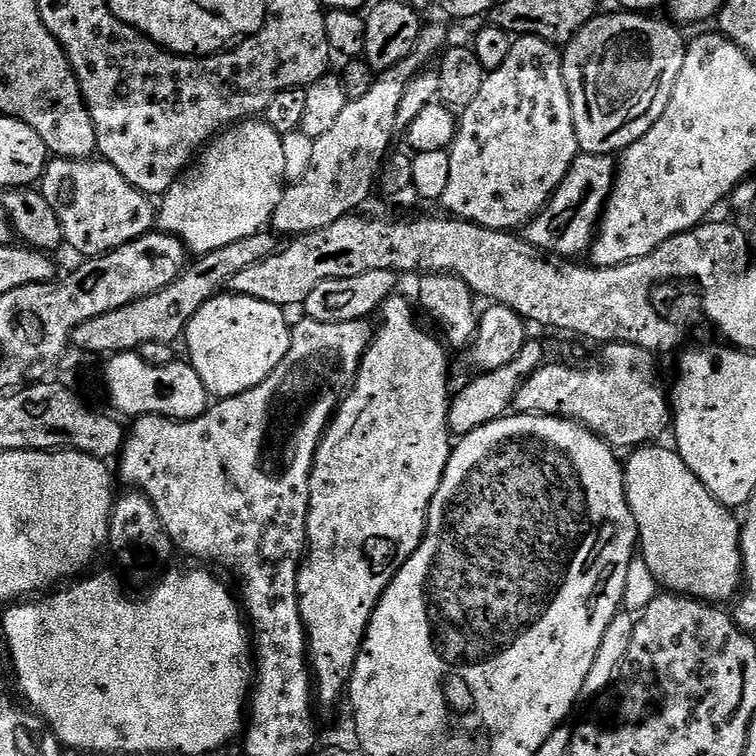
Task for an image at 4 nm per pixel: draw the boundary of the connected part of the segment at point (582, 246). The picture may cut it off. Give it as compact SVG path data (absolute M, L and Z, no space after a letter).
M577 156L566 178L548 199L547 206L523 229L523 239L543 252L565 258L579 257L579 252L587 253L616 182L616 165L617 161L612 156Z

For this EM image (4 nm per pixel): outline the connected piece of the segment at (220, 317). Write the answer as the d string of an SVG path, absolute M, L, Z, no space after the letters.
M231 294L215 296L196 311L194 318L188 323L186 356L213 397L237 396L258 386L276 369L278 362L286 358L286 350L290 350L292 341L292 328L284 316L287 316L285 309L270 302L258 302L258 298Z

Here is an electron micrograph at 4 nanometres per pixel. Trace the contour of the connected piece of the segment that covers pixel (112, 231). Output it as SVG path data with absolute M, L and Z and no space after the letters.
M64 157L51 159L40 179L38 191L54 206L54 214L58 214L58 222L62 222L64 244L74 251L81 252L81 257L91 258L103 256L116 248L126 246L146 233L153 231L158 224L158 208L148 193L140 192L112 164L104 160L72 160Z

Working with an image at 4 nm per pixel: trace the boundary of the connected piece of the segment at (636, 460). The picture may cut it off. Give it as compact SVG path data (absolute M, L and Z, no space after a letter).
M641 446L635 449L629 455L632 457L623 465L628 505L640 531L639 551L661 589L672 594L691 596L693 600L702 600L713 606L723 605L723 600L731 601L741 591L746 576L740 538L741 521L735 520L732 517L735 515L716 501L710 490L702 486L702 482L698 482L686 462L682 462L679 452L671 447L656 447L660 446Z

